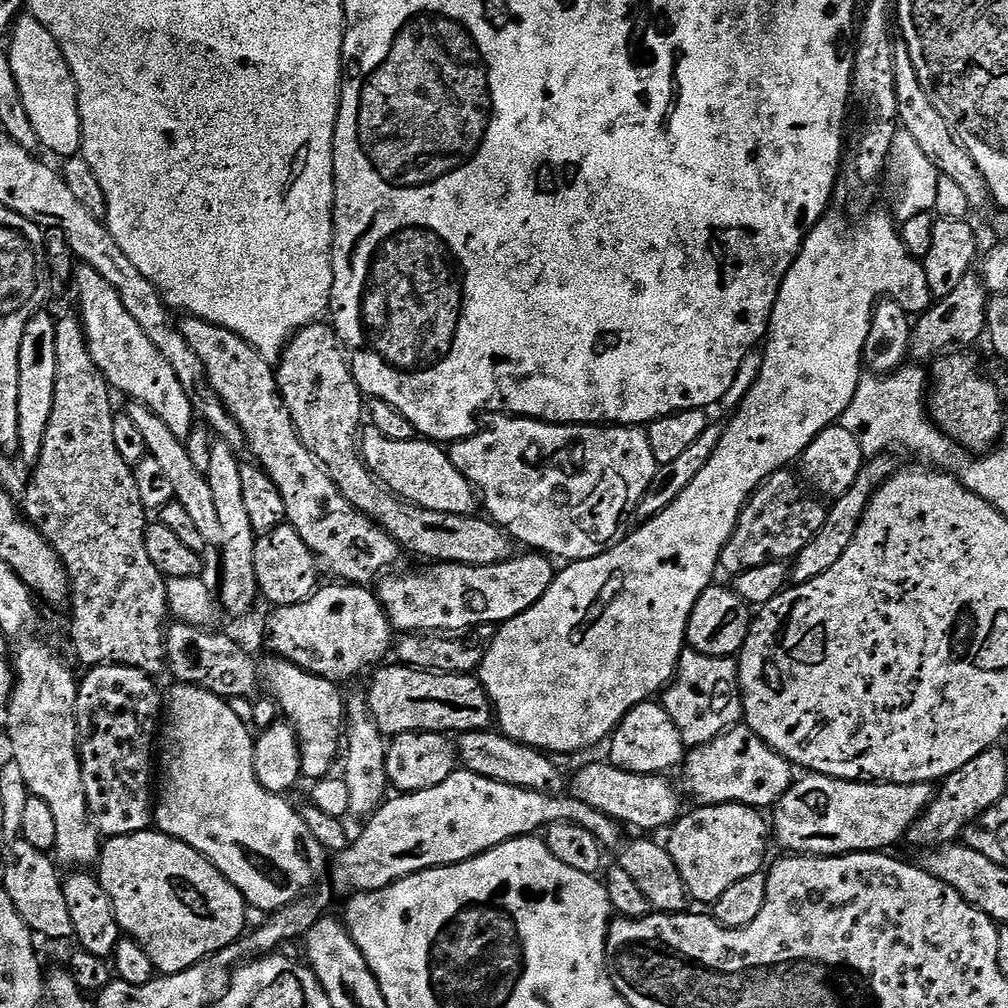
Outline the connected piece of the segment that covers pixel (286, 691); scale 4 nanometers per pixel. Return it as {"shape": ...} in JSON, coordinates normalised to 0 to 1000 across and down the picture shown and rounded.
{"shape":[[[270,653],[266,660],[261,660],[260,675],[270,686],[272,693],[278,697],[278,702],[283,706],[285,717],[294,723],[294,732],[298,736],[298,765],[303,771],[307,770],[307,775],[313,776],[319,771],[326,769],[329,762],[334,761],[335,751],[339,746],[339,731],[343,726],[343,690],[337,688],[338,680],[331,675],[324,675],[318,671],[308,669],[300,665],[294,659],[289,659],[286,655]]]}

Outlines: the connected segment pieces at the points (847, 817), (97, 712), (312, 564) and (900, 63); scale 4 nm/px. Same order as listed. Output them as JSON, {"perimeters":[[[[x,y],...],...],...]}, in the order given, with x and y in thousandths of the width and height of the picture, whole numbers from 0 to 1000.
{"perimeters":[[[[798,768],[776,788],[768,800],[770,811],[765,811],[768,833],[782,847],[800,849],[835,849],[838,845],[877,845],[885,843],[892,833],[900,830],[906,815],[921,802],[927,792],[925,778],[879,778],[851,774],[828,774],[825,770]]],[[[96,659],[88,662],[87,667],[78,676],[75,685],[75,729],[79,740],[79,759],[81,760],[81,780],[85,784],[87,807],[91,809],[91,816],[100,830],[128,829],[138,825],[146,825],[153,817],[153,747],[157,742],[157,719],[161,714],[161,687],[155,684],[150,670],[136,663],[121,661],[120,659]]],[[[277,520],[272,526],[255,531],[252,542],[252,573],[257,590],[267,595],[270,603],[292,601],[304,597],[315,582],[313,576],[315,557],[313,551],[306,545],[304,538],[292,526],[289,520]]],[[[889,42],[886,46],[887,58],[887,93],[891,97],[891,113],[889,114],[892,126],[908,138],[908,143],[926,161],[934,175],[943,177],[950,186],[958,191],[965,208],[971,208],[976,201],[981,201],[982,191],[980,182],[970,169],[966,157],[962,157],[960,150],[952,144],[952,139],[944,131],[943,125],[931,113],[927,101],[915,89],[915,81],[911,81],[911,71],[907,69],[907,62],[903,62],[903,50],[896,42]]]]}

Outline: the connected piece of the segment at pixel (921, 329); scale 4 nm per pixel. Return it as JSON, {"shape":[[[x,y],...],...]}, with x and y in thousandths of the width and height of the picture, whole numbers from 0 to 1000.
{"shape":[[[962,272],[954,276],[954,280],[950,280],[944,291],[932,295],[921,309],[914,310],[908,314],[904,356],[909,359],[921,359],[956,343],[952,341],[964,341],[971,333],[975,334],[980,324],[981,297],[982,291],[971,273]]]}

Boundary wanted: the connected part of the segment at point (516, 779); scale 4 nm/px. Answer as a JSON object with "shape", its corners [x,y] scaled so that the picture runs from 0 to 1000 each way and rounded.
{"shape":[[[495,724],[457,726],[451,735],[454,754],[463,765],[478,768],[478,772],[490,772],[490,776],[502,776],[502,780],[518,780],[518,784],[556,788],[562,782],[562,770],[556,767],[547,749],[534,742],[510,736]]]}

